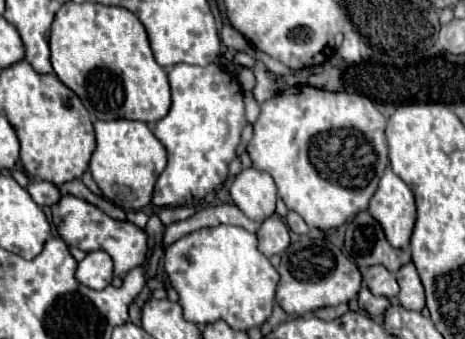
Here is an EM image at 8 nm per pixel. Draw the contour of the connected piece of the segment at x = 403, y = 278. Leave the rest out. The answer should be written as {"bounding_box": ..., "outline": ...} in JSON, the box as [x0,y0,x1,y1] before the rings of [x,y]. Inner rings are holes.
{"bounding_box":[397,262,425,310],"outline":[[[409,262],[405,266],[401,266],[397,272],[397,282],[399,282],[399,302],[403,308],[407,310],[423,310],[425,308],[425,294],[423,294],[423,284],[417,276],[415,264]]]}

